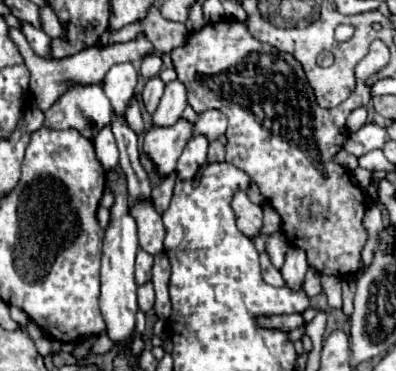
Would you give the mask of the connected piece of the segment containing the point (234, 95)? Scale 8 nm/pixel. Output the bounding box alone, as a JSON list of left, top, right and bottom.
[170,21,372,277]

